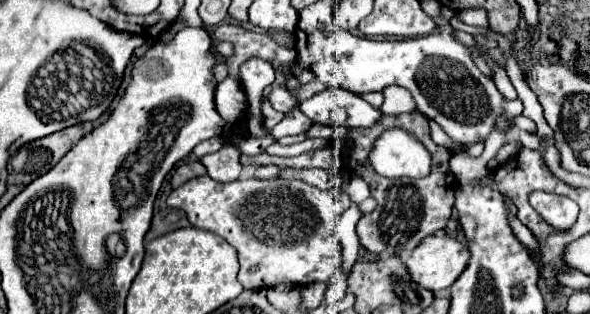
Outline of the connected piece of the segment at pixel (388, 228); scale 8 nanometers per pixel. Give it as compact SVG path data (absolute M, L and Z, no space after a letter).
M419 111L413 113L403 113L403 115L383 115L383 123L377 123L375 127L369 129L351 129L351 139L357 149L357 159L361 161L361 177L369 183L371 195L377 199L377 207L371 215L365 215L357 223L357 235L359 235L359 245L373 255L401 255L401 253L411 253L425 237L433 235L439 229L445 229L453 203L455 203L455 181L453 173L447 167L449 153L447 149L437 145L437 165L431 169L431 173L423 179L383 179L381 175L375 173L375 169L369 163L369 153L373 149L373 139L371 135L379 135L385 129L391 127L401 127L407 130L412 136L424 143L425 147L431 147L431 137L429 137L429 125L427 117Z

